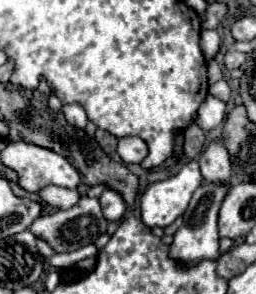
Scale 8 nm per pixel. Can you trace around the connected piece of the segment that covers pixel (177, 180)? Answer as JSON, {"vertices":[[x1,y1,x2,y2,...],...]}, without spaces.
{"vertices":[[193,160,185,164,175,176,149,184,139,198,143,222,149,228,169,226,185,212,193,192,201,186,201,182,203,176,199,172,199,164]]}

